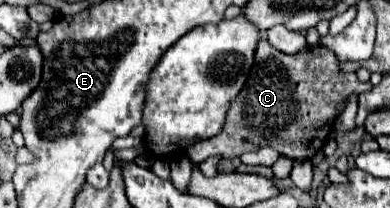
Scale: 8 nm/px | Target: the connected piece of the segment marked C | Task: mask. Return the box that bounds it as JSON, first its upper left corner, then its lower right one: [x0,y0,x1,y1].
[187,38,371,164]

